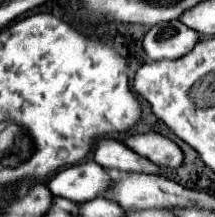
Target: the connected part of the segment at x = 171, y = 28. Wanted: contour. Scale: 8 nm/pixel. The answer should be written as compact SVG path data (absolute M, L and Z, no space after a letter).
M165 21L153 25L143 39L143 49L153 61L179 59L199 41L199 33L181 21Z

